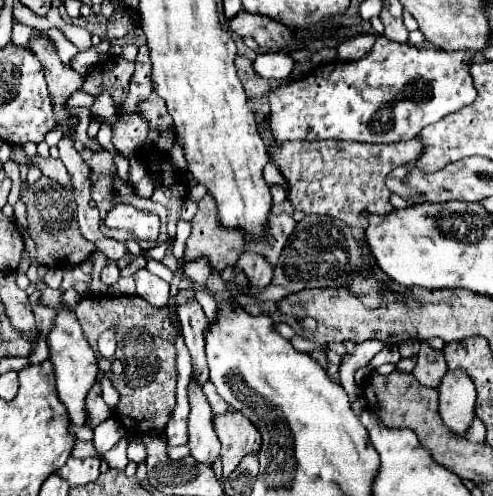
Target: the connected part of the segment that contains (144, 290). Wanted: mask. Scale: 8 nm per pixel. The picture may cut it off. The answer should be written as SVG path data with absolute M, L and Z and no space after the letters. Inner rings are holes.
M140 269L134 273L136 279L136 287L138 287L138 295L146 301L150 301L154 307L164 307L167 304L170 296L170 285L152 275L148 269Z

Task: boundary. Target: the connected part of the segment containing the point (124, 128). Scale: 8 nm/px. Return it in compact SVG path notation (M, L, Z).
M126 115L126 119L122 119L122 123L116 123L112 131L114 131L114 137L112 137L114 147L124 157L132 157L134 153L140 151L142 143L146 141L148 123L142 123L138 115L130 115L130 117Z

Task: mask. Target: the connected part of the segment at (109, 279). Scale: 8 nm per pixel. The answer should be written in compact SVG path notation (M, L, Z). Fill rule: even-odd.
M108 261L106 263L106 267L102 269L102 283L106 283L106 285L112 285L112 283L116 283L118 281L118 277L120 277L120 269L118 269L118 265L116 265L116 261Z

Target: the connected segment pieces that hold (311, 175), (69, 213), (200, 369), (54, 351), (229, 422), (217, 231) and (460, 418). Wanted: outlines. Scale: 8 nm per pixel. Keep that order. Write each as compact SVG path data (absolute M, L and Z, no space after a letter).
M260 129L260 135L266 145L272 145L270 153L278 161L278 167L284 171L284 177L290 183L290 193L288 201L296 211L304 211L306 215L330 215L342 219L346 225L350 225L356 231L366 229L366 211L392 211L390 205L390 193L384 183L386 175L406 163L414 163L418 155L422 155L424 145L418 139L410 139L408 143L392 143L386 147L370 145L370 143L338 143L338 141L290 141L290 143L278 143L272 135L270 129Z
M40 177L32 187L22 189L20 201L24 201L28 209L28 233L36 243L38 263L50 269L68 269L80 265L96 249L76 227L76 197L50 177Z
M188 299L186 303L178 305L178 317L182 323L182 335L186 339L190 355L192 355L194 379L198 379L198 383L204 385L208 381L208 375L206 375L206 355L204 355L202 331L206 331L208 319L206 319L200 303L194 299Z
M44 289L42 291L42 297L40 301L44 305L52 305L58 309L58 317L54 321L54 327L48 335L48 347L50 347L50 361L54 363L54 371L56 371L56 391L58 391L58 397L60 401L66 405L68 409L68 415L72 419L74 425L86 425L86 405L84 405L84 399L86 399L86 393L90 391L90 387L94 385L96 381L96 375L98 375L98 363L96 363L96 355L92 351L92 347L88 345L88 341L84 339L84 333L80 329L80 323L74 319L74 313L62 305L60 301L60 295L62 291L60 289Z
M238 411L216 415L214 429L222 441L222 465L224 477L228 477L242 457L260 451L260 431L250 423L250 419L242 417Z
M210 193L198 203L198 213L192 219L192 233L186 241L186 259L206 255L214 269L224 271L228 265L238 263L246 245L246 231L226 229L218 221L216 201Z
M446 371L438 387L438 413L446 427L456 435L464 435L474 419L476 389L466 371Z

